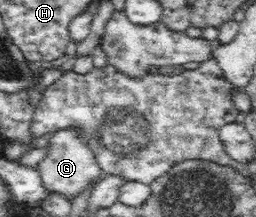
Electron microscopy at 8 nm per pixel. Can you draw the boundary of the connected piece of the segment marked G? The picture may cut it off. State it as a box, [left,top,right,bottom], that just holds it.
[35,128,107,200]

